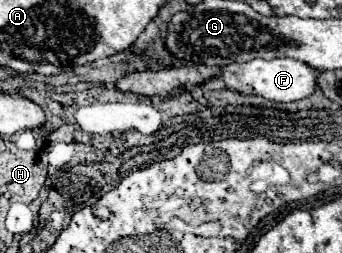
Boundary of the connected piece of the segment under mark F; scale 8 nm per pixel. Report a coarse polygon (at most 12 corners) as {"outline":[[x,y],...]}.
{"outline":[[292,58],[228,64],[216,80],[238,94],[294,102],[318,70]]}

